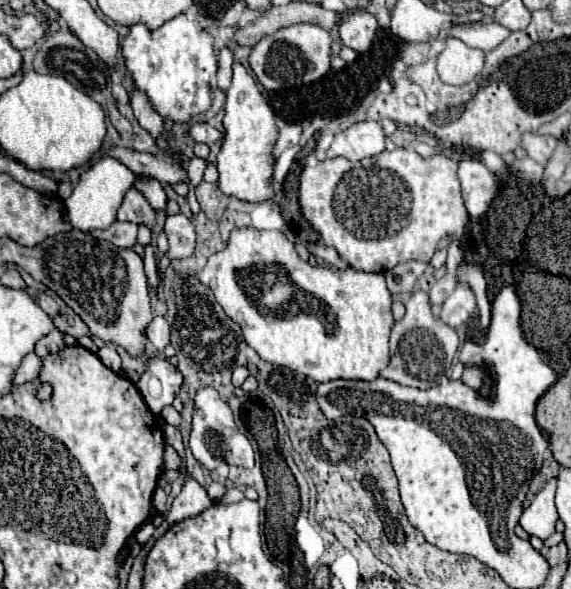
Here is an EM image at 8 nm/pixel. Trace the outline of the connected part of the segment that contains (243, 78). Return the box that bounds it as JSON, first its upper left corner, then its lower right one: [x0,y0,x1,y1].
[218,65,278,203]

